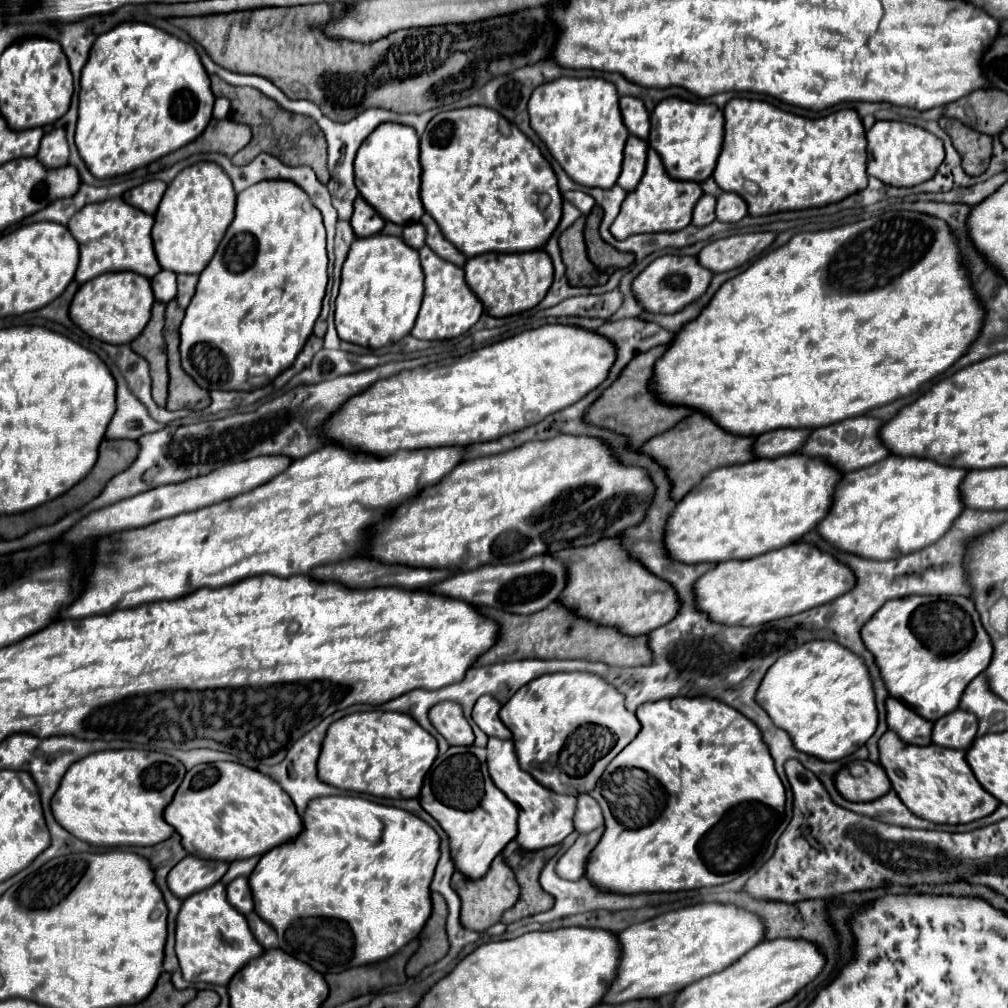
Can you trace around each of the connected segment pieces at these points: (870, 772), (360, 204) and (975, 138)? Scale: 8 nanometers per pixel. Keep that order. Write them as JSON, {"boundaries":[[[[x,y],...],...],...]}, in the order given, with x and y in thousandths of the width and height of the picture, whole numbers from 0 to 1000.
{"boundaries":[[[[858,754],[856,760],[860,762],[860,766],[850,772],[844,770],[840,762],[834,762],[828,768],[828,782],[836,792],[844,796],[868,794],[872,790],[878,790],[884,784],[884,776],[880,774],[880,768],[876,766],[874,758]]],[[[354,194],[352,210],[348,214],[348,224],[350,224],[352,234],[360,236],[360,234],[376,232],[380,228],[380,224],[382,224],[382,218],[358,194]]],[[[934,115],[932,125],[943,135],[947,149],[953,153],[955,169],[961,175],[971,175],[979,169],[983,159],[983,135],[965,131],[953,119]]]]}

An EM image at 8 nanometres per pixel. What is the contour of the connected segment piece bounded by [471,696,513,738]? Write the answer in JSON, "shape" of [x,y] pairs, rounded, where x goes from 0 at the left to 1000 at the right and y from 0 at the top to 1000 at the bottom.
{"shape":[[[477,690],[469,702],[469,716],[483,728],[491,732],[507,732],[507,724],[501,722],[501,718],[495,714],[497,698],[489,690]]]}

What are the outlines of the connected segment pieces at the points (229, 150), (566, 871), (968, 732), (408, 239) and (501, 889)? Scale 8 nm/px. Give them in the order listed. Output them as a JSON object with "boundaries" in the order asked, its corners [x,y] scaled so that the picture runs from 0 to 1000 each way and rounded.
{"boundaries":[[[[229,117],[223,119],[209,119],[203,127],[203,131],[191,139],[189,143],[174,149],[172,153],[162,155],[158,161],[166,167],[189,153],[195,151],[221,151],[223,155],[231,155],[233,151],[237,151],[245,141],[249,139],[249,127],[245,123],[237,123]]],[[[592,821],[584,827],[578,827],[572,831],[572,835],[555,851],[553,855],[553,865],[555,869],[563,871],[563,873],[574,873],[580,869],[582,863],[582,851],[588,845],[588,841],[592,839],[592,835],[598,829],[598,821]]],[[[949,702],[947,706],[932,712],[926,718],[926,730],[924,734],[938,742],[953,742],[959,744],[969,728],[969,714],[963,710],[963,706],[955,706]]],[[[416,220],[414,222],[404,222],[402,228],[400,228],[400,238],[402,238],[402,242],[406,242],[412,248],[420,246],[422,244],[422,226],[420,226],[420,222],[416,222]]],[[[497,847],[489,853],[485,865],[479,871],[467,873],[461,867],[451,865],[449,873],[447,873],[447,879],[457,889],[457,915],[459,915],[459,919],[465,921],[465,923],[471,923],[471,925],[479,925],[485,919],[493,917],[495,911],[497,911],[497,907],[503,901],[507,901],[513,895],[513,891],[515,891],[515,877],[511,873],[511,867],[501,857],[501,853],[499,853]]]]}

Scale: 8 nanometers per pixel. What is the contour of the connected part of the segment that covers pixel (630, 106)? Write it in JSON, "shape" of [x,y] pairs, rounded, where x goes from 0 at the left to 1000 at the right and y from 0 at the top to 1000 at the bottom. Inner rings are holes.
{"shape":[[[618,95],[614,99],[614,103],[616,103],[616,113],[618,113],[618,121],[620,121],[622,129],[628,135],[642,139],[646,123],[644,123],[644,111],[642,111],[638,99],[628,97],[628,95]]]}

